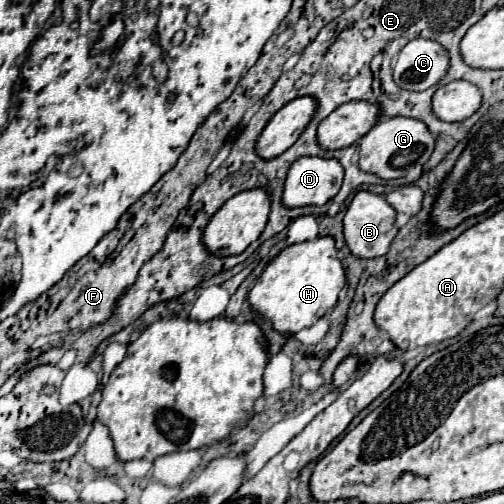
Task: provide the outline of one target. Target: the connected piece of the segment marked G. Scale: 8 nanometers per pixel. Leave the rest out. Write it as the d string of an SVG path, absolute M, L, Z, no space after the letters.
M395 116L387 120L379 120L359 142L359 168L363 172L377 174L383 180L389 178L403 178L409 174L413 166L423 166L431 152L435 150L435 138L431 136L431 130L415 118Z

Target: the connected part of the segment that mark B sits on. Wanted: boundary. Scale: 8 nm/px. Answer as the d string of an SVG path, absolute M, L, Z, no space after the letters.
M357 192L357 196L353 198L351 206L345 212L343 218L343 226L345 226L345 240L349 250L359 256L359 258L377 258L377 256L385 256L391 248L391 242L395 240L399 228L395 226L395 218L397 212L391 208L391 204L387 204L387 200L379 194L373 192Z

